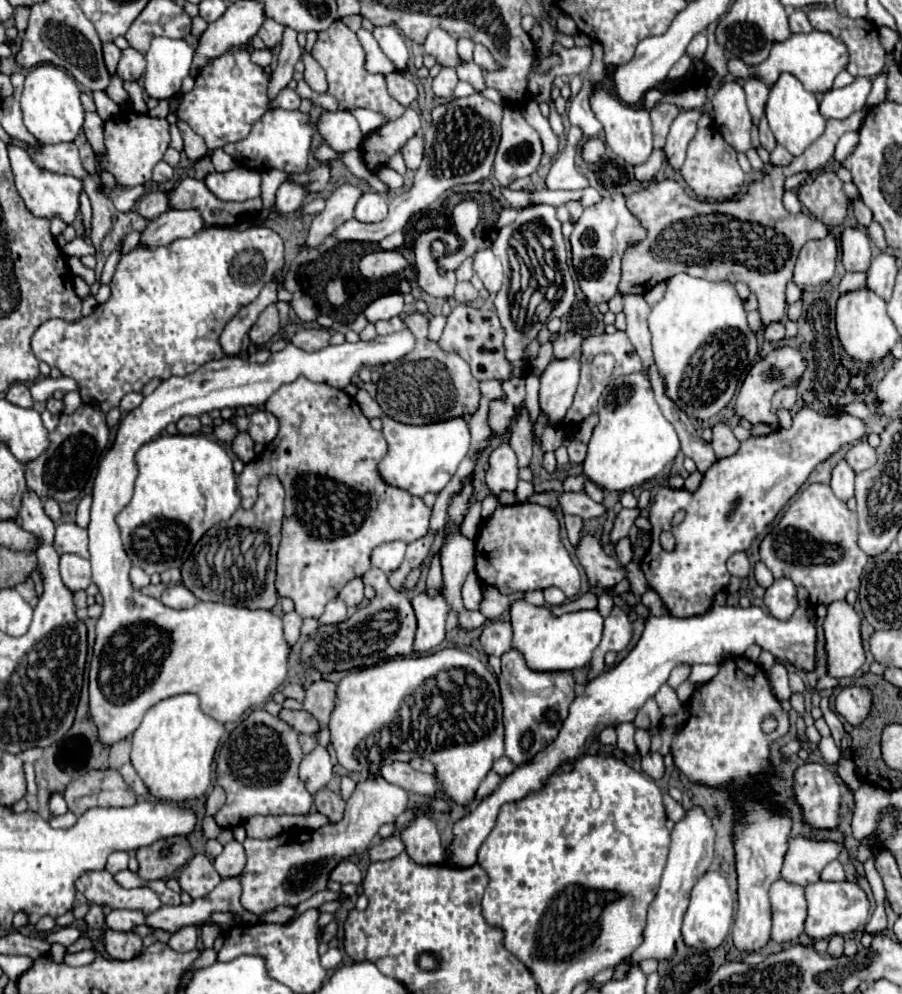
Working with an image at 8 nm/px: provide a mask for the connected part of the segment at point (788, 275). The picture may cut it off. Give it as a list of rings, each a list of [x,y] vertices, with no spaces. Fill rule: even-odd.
[[[868,109],[856,111],[844,121],[828,119],[826,131],[788,167],[772,167],[762,179],[750,181],[746,195],[736,201],[698,201],[692,199],[678,181],[652,181],[644,189],[626,197],[628,209],[646,229],[646,239],[628,245],[622,257],[620,291],[646,293],[656,283],[676,273],[702,279],[742,281],[758,297],[762,323],[780,321],[786,315],[784,289],[792,279],[792,269],[800,247],[810,239],[824,239],[828,229],[814,215],[792,215],[782,205],[784,179],[798,171],[822,167],[834,153],[836,141],[846,131],[858,131]]]

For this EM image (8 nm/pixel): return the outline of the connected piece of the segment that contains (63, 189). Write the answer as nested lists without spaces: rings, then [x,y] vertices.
[[[8,145],[8,155],[10,155],[10,165],[12,165],[12,173],[16,177],[16,189],[20,193],[20,197],[24,199],[26,207],[36,215],[36,217],[52,217],[52,215],[60,215],[64,223],[72,223],[74,217],[78,215],[78,195],[82,191],[82,181],[70,175],[58,175],[52,171],[44,171],[40,169],[34,159],[28,155],[26,149],[16,147],[16,145]]]

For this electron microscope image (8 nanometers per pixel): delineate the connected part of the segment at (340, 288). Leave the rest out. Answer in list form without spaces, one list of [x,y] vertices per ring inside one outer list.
[[[330,281],[328,283],[328,287],[326,287],[326,293],[328,293],[328,301],[332,303],[332,305],[342,305],[344,303],[344,299],[346,299],[346,295],[344,295],[344,285],[342,285],[342,281]]]

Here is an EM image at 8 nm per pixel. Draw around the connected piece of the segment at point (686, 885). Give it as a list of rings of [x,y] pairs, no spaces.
[[[694,807],[686,813],[686,817],[682,821],[676,823],[676,827],[672,831],[672,847],[670,847],[668,863],[666,863],[666,869],[662,875],[660,889],[648,909],[648,925],[644,929],[644,941],[632,953],[632,955],[636,955],[636,963],[642,959],[648,959],[648,957],[666,959],[674,953],[674,943],[680,937],[682,917],[684,917],[684,911],[688,909],[690,891],[692,891],[694,883],[708,871],[708,867],[712,863],[712,853],[714,853],[712,823],[700,807]]]

